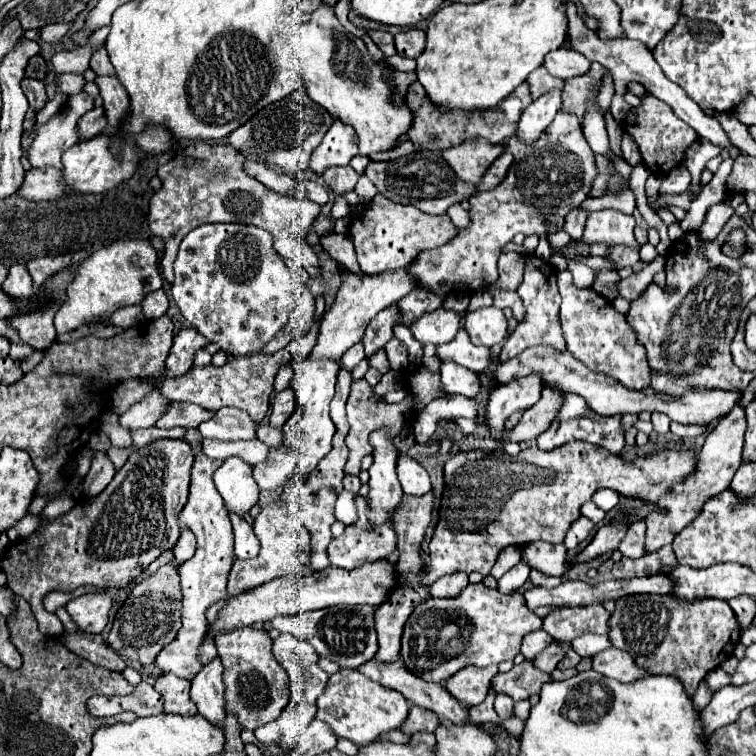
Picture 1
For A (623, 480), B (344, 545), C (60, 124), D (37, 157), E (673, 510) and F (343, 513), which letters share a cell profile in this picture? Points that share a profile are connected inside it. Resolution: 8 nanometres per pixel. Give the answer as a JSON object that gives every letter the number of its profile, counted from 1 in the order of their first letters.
{"A":1,"B":2,"C":3,"D":3,"E":4,"F":5}

